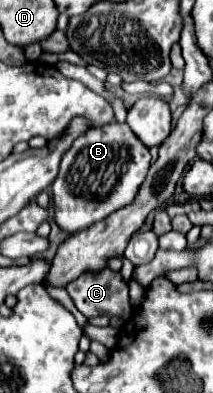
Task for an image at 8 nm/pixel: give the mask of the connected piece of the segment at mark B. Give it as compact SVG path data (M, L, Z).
M115 121L109 127L89 129L85 135L79 135L63 153L59 173L51 185L57 225L67 233L77 233L129 205L135 199L149 165L149 149L141 147L141 141L125 123Z

